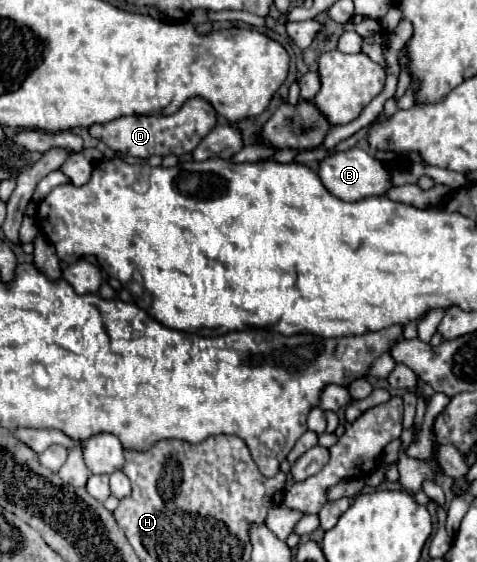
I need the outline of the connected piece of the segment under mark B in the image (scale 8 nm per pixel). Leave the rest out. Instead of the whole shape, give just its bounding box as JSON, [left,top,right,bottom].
[318,147,390,201]

